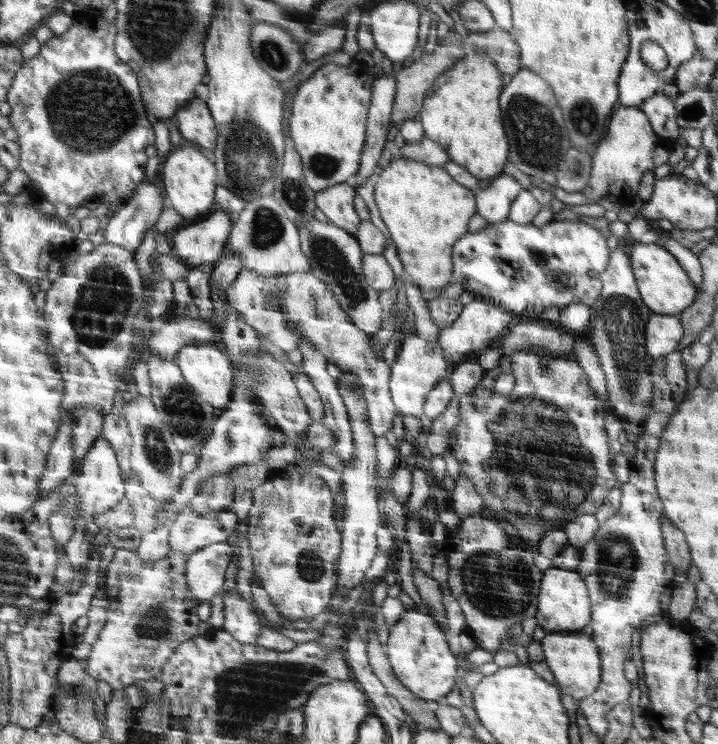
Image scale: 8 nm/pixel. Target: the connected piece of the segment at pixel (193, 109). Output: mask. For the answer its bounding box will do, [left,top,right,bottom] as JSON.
[176,98,220,152]

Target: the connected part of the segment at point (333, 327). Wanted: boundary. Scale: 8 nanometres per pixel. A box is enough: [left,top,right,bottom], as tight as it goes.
[225,269,399,436]

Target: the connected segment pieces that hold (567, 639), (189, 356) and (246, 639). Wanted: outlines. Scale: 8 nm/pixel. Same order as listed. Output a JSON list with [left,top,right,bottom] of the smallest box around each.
[[540,631,602,701],[177,343,232,409],[222,585,260,644]]

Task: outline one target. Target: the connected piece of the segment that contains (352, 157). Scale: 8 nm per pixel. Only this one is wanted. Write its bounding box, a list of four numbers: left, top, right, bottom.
[289,62,376,192]

